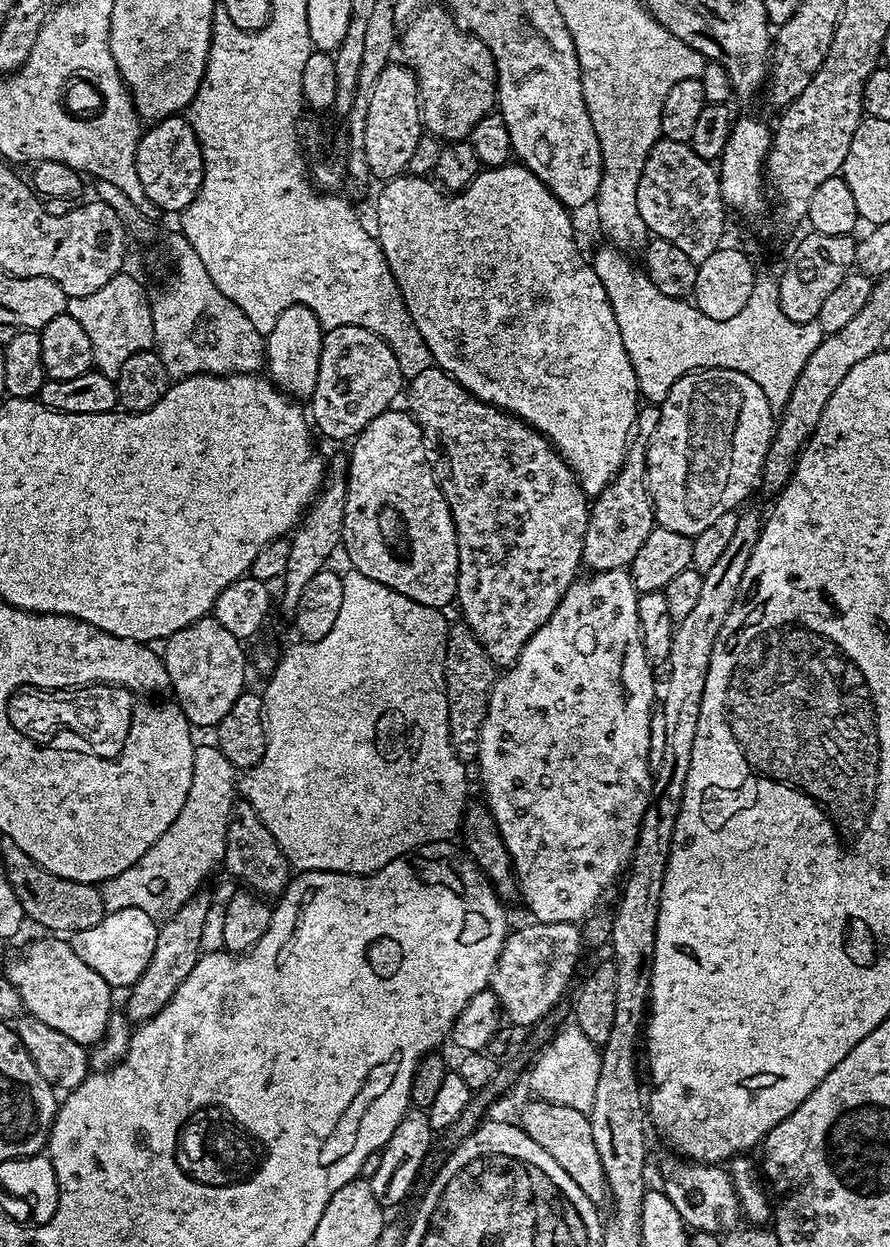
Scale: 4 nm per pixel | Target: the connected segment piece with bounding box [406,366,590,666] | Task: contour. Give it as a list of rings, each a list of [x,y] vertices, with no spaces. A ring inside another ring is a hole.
[[[433,366],[422,370],[422,374],[411,377],[406,388],[406,396],[407,392],[407,411],[429,437],[436,436],[445,458],[448,459],[448,481],[445,479],[442,487],[448,508],[452,511],[452,521],[456,527],[456,541],[458,542],[458,558],[460,559],[455,603],[460,604],[460,612],[464,615],[461,616],[463,623],[467,624],[474,634],[474,638],[478,638],[478,642],[482,642],[482,646],[493,664],[497,666],[510,665],[522,654],[522,646],[526,646],[529,638],[548,621],[550,614],[554,614],[558,602],[562,602],[566,590],[572,585],[573,580],[577,579],[579,572],[576,571],[581,571],[582,546],[590,511],[589,499],[581,490],[580,483],[576,481],[576,476],[568,468],[567,462],[560,457],[552,443],[542,433],[534,431],[531,426],[524,423],[523,420],[519,420],[517,416],[509,416],[501,408],[495,408],[492,404],[477,400],[457,380],[447,376],[440,368]]]

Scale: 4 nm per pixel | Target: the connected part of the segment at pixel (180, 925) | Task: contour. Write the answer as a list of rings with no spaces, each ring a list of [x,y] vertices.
[[[207,890],[195,892],[175,914],[167,917],[159,925],[157,942],[154,945],[154,954],[150,957],[149,965],[127,993],[129,996],[126,1015],[129,1021],[143,1022],[154,1018],[154,1014],[158,1014],[162,1006],[166,1006],[166,1002],[174,998],[174,990],[178,990],[178,986],[186,982],[190,970],[194,970],[194,966],[200,961],[202,955],[200,943],[202,929],[206,922],[206,910],[210,910],[213,902],[214,896],[211,896]]]

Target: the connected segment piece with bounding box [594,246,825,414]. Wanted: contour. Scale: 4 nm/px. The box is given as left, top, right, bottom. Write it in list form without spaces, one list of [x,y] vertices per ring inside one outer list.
[[[603,246],[596,252],[594,267],[598,274],[598,282],[606,286],[606,298],[610,298],[610,306],[614,310],[614,318],[618,318],[618,330],[622,330],[622,346],[626,346],[626,354],[634,366],[636,387],[639,395],[644,396],[649,405],[663,404],[666,394],[688,372],[699,372],[702,368],[725,368],[738,370],[746,374],[746,378],[754,378],[758,386],[762,386],[762,394],[766,394],[766,402],[770,402],[773,413],[783,412],[786,402],[790,398],[790,390],[794,390],[794,382],[798,382],[798,374],[802,374],[802,366],[818,350],[824,341],[825,334],[815,320],[799,324],[790,322],[786,314],[782,314],[782,306],[778,298],[779,283],[775,279],[757,279],[752,288],[750,298],[734,318],[715,320],[706,318],[696,309],[695,303],[684,298],[670,298],[650,282],[650,278],[639,267],[631,268],[627,264],[625,253],[611,247]]]

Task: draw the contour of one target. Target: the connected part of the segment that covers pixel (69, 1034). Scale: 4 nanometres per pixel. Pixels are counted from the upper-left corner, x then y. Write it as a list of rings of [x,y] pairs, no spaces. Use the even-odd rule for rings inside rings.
[[[48,939],[52,940],[36,940],[26,945],[20,957],[9,962],[7,978],[14,990],[18,990],[27,1015],[38,1018],[38,1022],[46,1022],[46,1026],[66,1034],[66,1038],[74,1038],[74,1042],[95,1046],[103,1038],[112,1017],[114,989],[74,954],[67,939]]]

